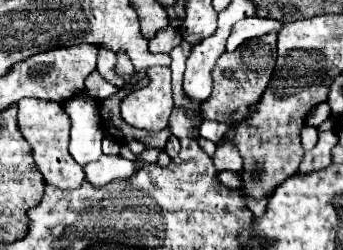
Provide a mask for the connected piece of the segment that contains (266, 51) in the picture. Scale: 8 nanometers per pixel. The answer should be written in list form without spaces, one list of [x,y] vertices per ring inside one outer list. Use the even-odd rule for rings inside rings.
[[[269,33],[251,41],[245,41],[241,49],[233,51],[233,53],[225,53],[219,61],[217,67],[213,69],[213,93],[209,95],[207,101],[201,103],[201,115],[205,119],[213,119],[225,125],[233,125],[237,121],[241,121],[247,111],[249,105],[257,103],[257,99],[261,97],[261,91],[265,91],[273,67],[275,67],[275,43],[277,43],[277,33]],[[231,69],[233,75],[227,77],[223,71]]]

